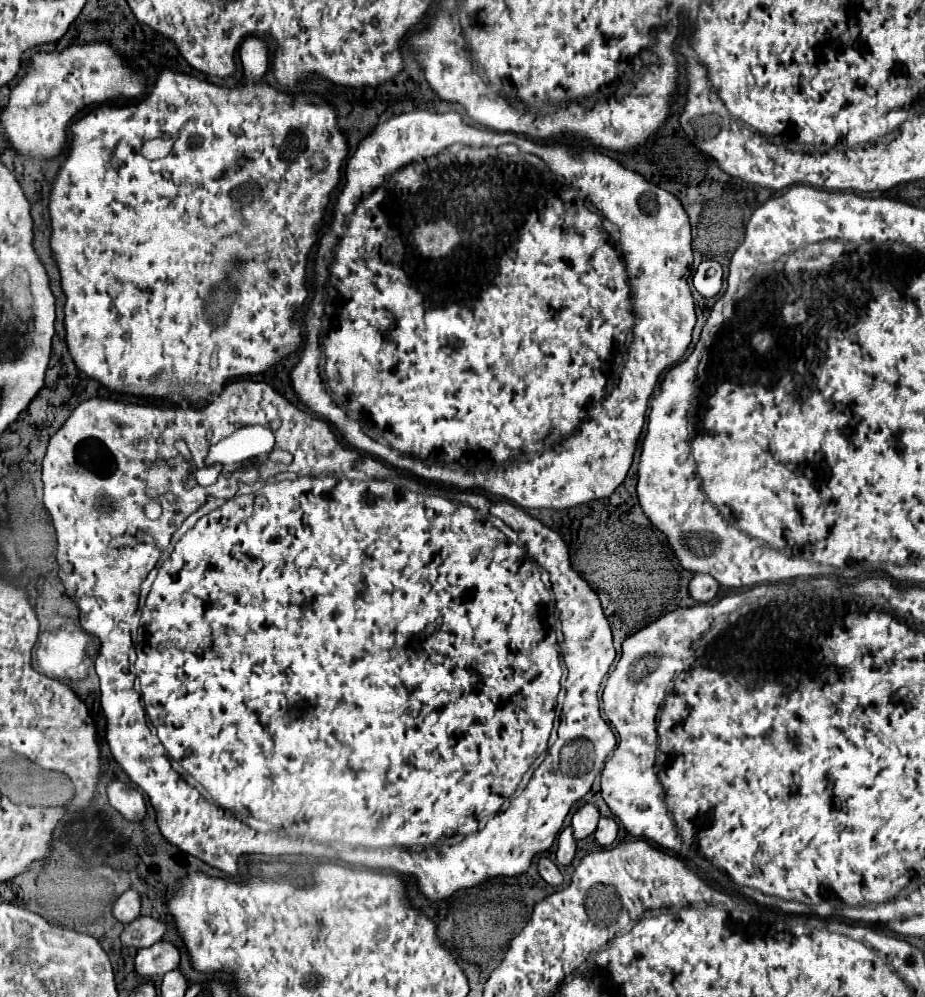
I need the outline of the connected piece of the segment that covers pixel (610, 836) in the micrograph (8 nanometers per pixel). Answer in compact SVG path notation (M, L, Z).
M601 818L599 820L599 826L597 826L597 830L595 830L595 842L599 844L599 846L609 846L615 838L617 838L617 830L619 830L619 826L617 826L617 822L613 820L613 818Z

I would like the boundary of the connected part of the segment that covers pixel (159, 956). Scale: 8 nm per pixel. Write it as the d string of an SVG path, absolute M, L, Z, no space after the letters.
M157 942L151 948L141 948L135 956L135 972L143 980L165 976L179 968L179 950L171 942Z

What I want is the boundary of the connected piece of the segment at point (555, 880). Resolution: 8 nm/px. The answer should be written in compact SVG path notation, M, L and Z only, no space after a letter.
M549 858L539 860L539 874L551 886L559 886L563 882L563 874L559 872L559 868Z

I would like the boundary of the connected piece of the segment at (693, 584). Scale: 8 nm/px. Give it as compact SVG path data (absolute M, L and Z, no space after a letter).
M693 576L693 580L689 582L689 596L695 602L709 602L715 598L719 584L715 580L711 580L711 576Z

